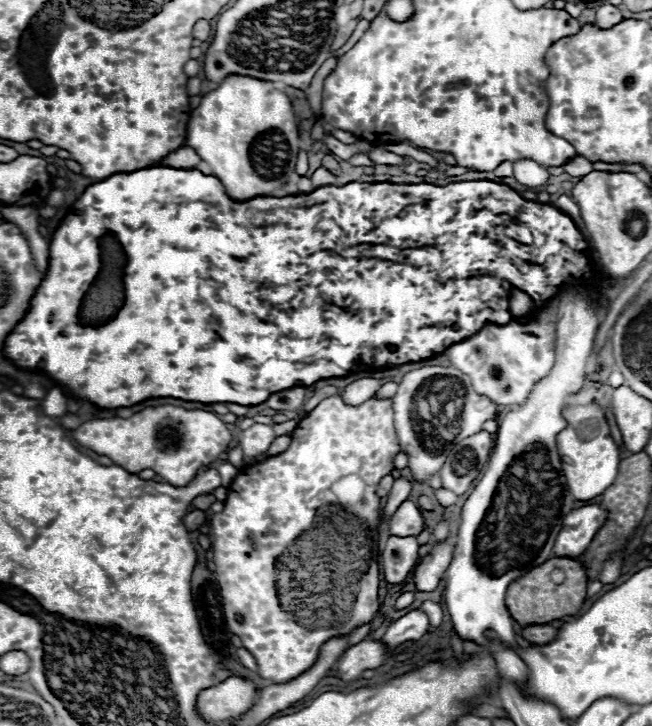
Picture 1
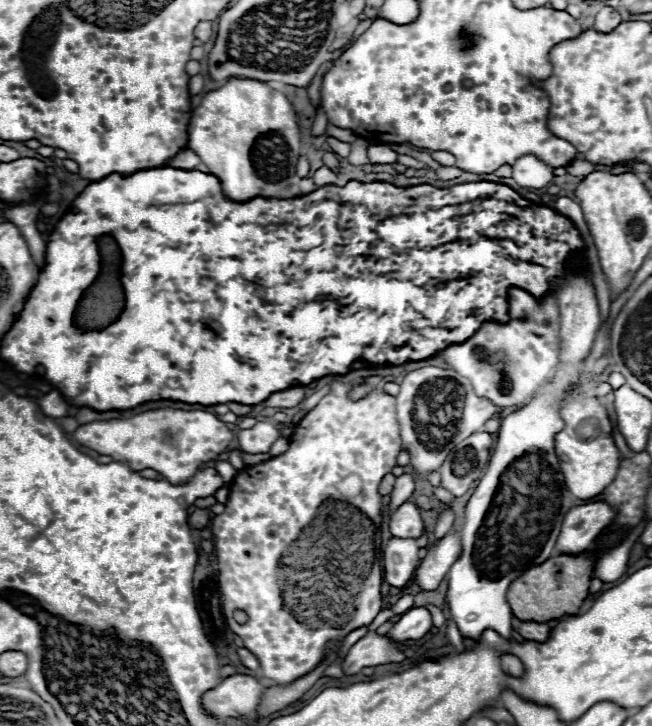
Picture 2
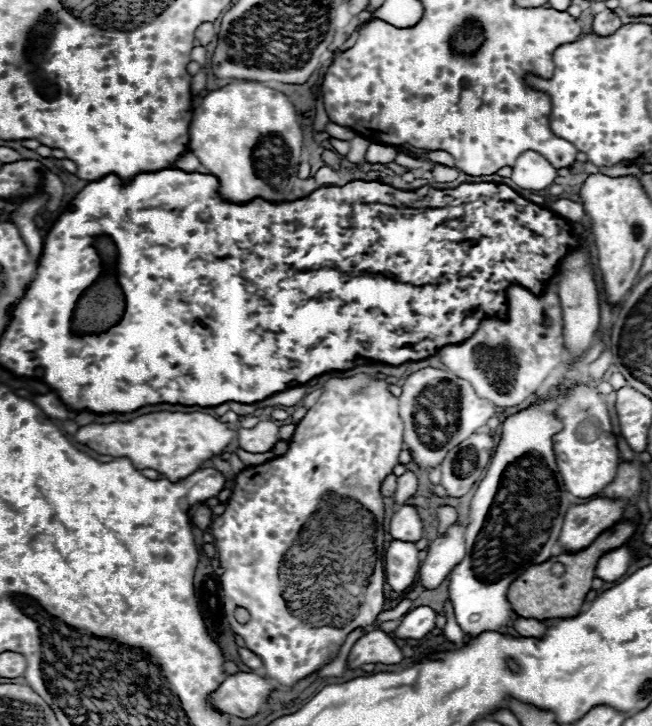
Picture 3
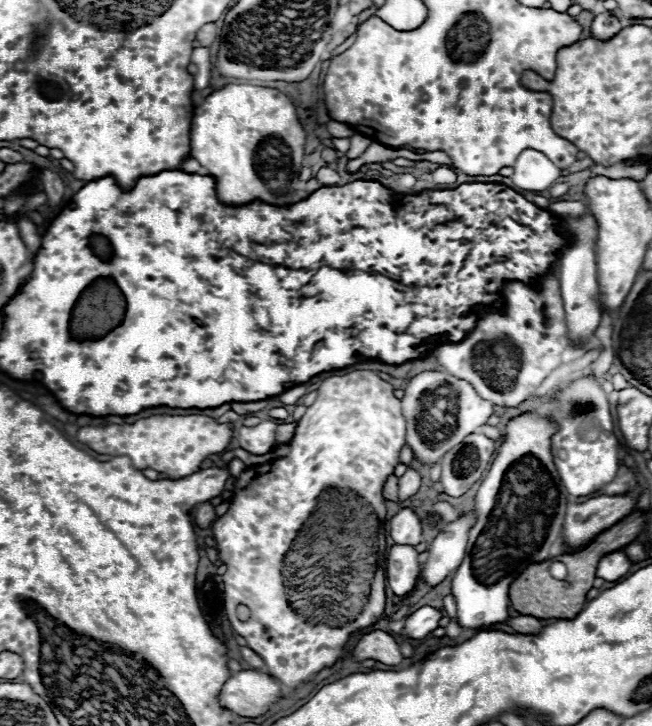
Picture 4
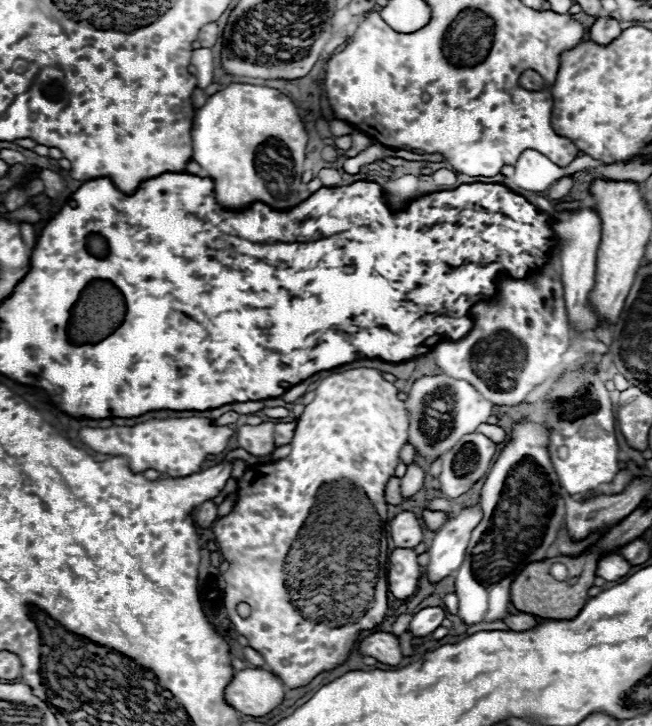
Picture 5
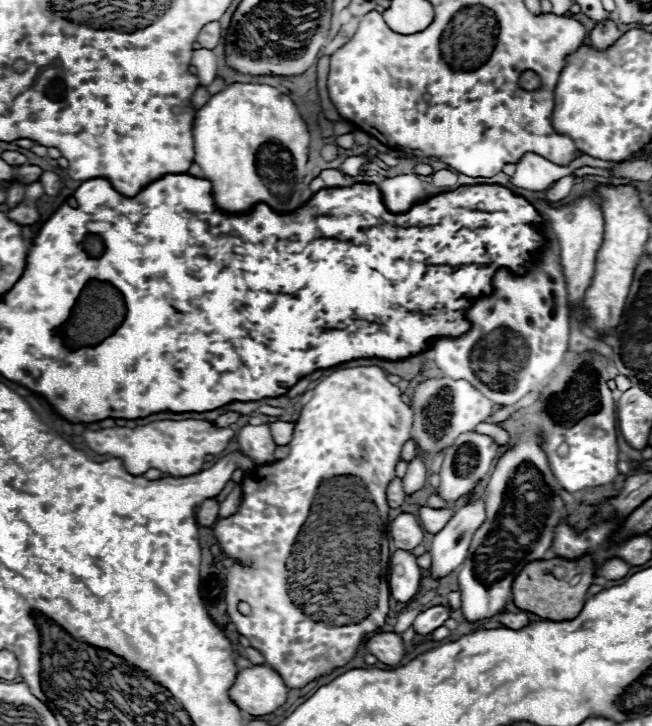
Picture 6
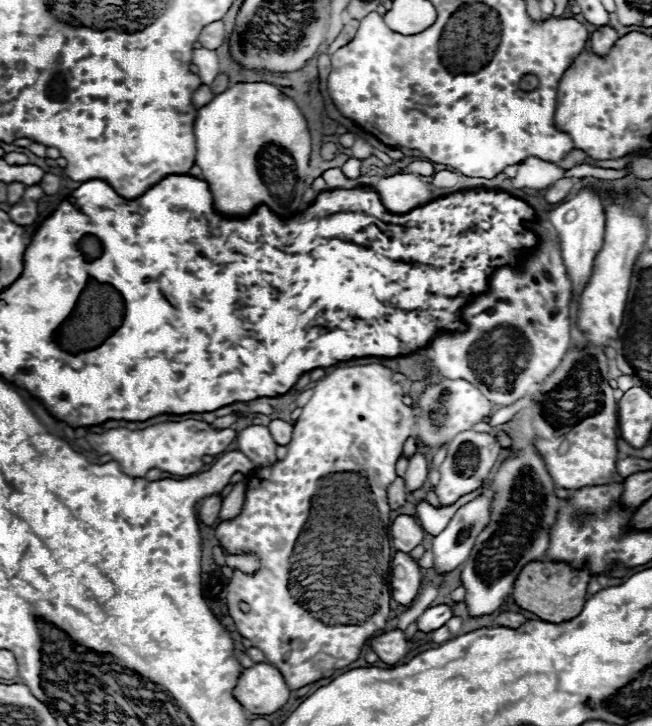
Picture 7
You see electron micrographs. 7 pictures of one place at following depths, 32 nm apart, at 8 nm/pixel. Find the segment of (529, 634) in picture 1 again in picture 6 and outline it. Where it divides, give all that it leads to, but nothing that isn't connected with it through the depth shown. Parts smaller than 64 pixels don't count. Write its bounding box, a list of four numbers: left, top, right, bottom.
[496,612,530,630]

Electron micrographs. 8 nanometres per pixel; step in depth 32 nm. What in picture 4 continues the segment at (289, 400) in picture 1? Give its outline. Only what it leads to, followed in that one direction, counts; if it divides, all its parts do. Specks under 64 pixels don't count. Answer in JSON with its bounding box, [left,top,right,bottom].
[276,384,308,404]

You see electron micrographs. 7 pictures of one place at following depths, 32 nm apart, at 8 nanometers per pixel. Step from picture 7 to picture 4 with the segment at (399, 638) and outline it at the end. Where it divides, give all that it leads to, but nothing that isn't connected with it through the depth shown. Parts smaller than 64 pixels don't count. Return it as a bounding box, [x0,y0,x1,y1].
[354,630,404,666]

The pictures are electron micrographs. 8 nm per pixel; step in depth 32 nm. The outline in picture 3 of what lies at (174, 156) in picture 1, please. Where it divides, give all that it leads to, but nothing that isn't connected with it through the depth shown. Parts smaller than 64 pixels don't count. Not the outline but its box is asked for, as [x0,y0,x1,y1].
[176,152,200,172]

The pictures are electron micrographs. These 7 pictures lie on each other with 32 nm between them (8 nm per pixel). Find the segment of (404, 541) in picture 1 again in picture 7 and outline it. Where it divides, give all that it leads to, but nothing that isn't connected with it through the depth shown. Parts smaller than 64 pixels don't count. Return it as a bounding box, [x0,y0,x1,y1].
[390,552,422,606]

